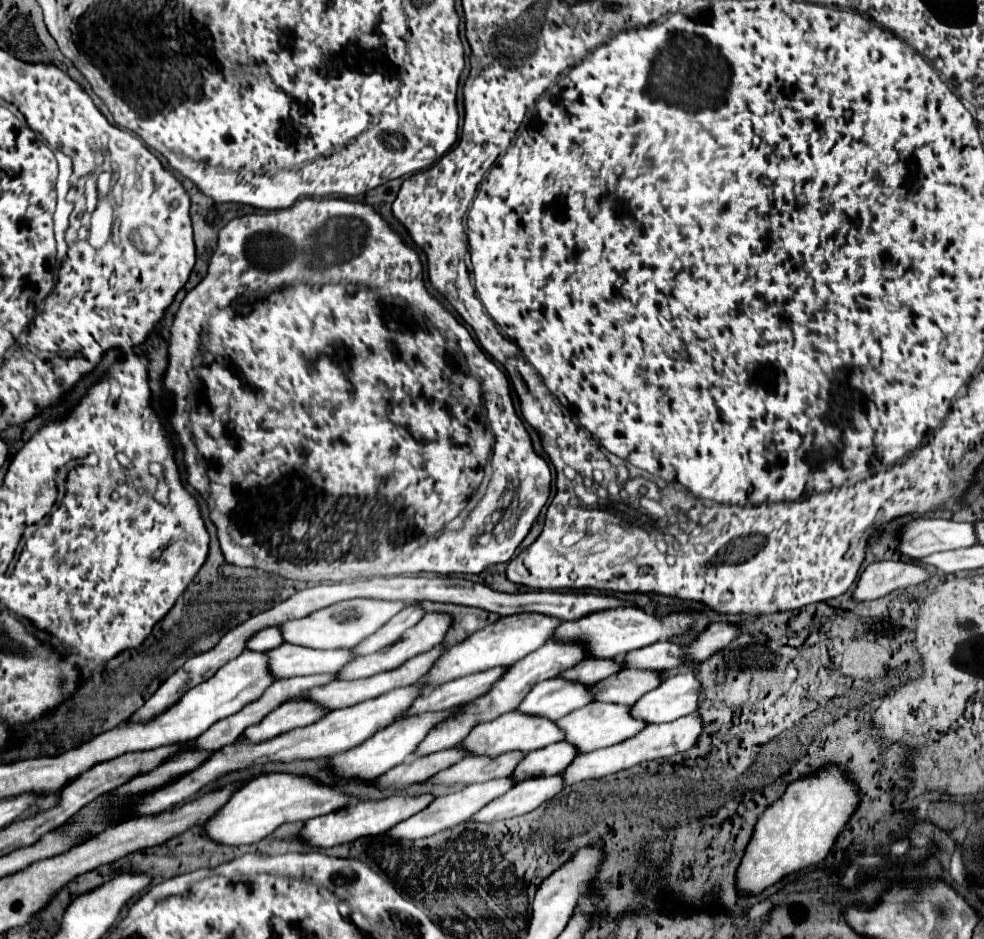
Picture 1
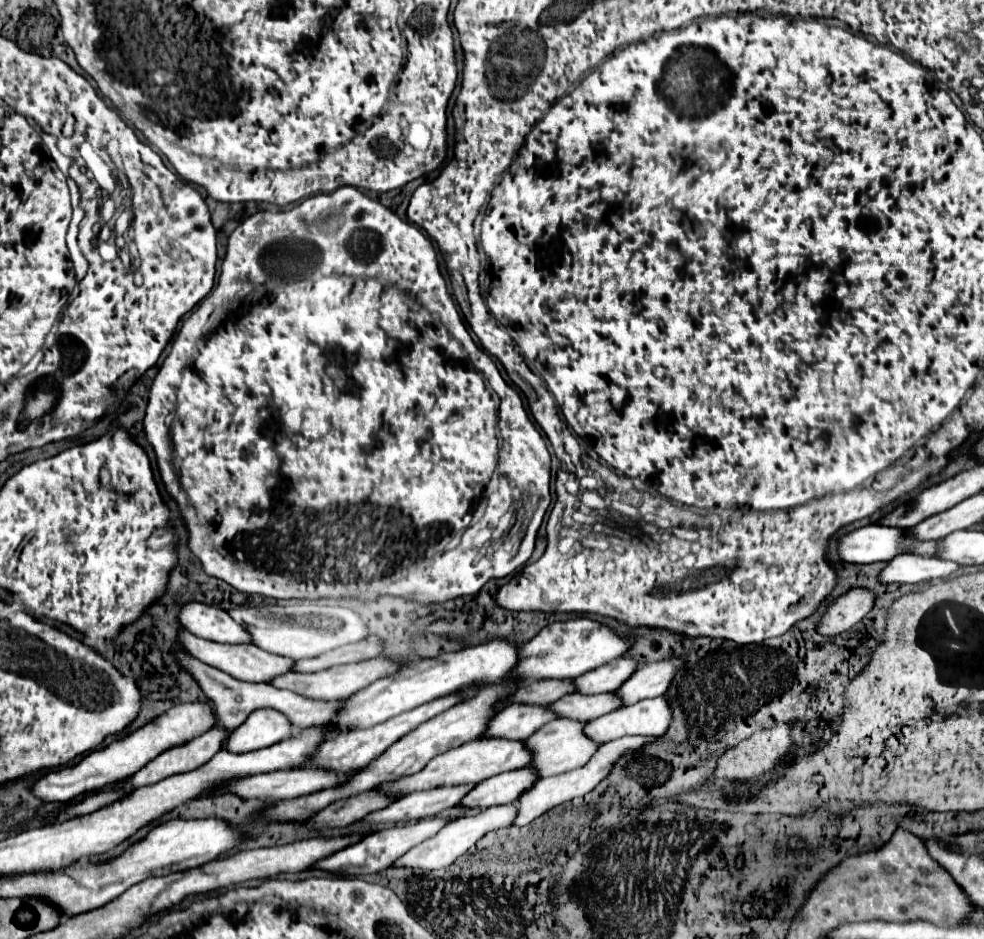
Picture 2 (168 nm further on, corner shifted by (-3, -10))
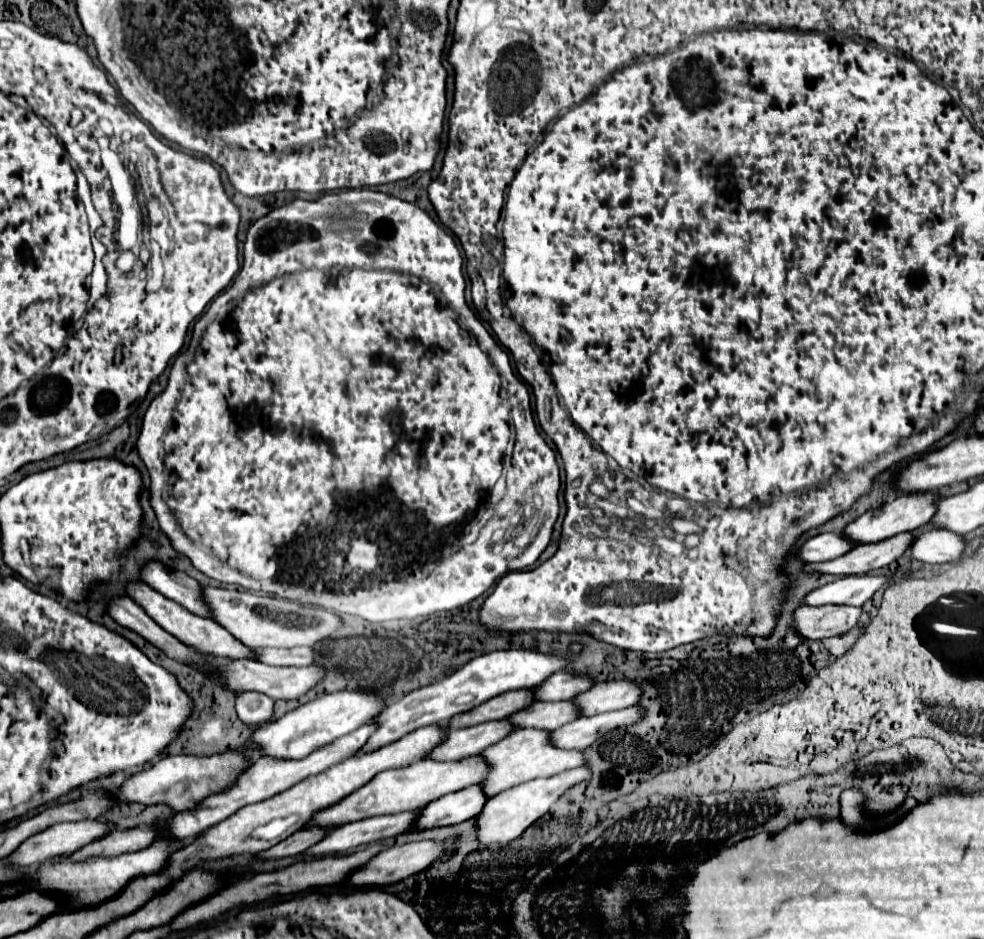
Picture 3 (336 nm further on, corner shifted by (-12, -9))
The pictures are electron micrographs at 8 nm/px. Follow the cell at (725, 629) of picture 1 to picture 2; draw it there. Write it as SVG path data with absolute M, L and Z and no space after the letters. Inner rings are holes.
M680 659L646 663L642 667L638 667L638 671L634 671L634 675L630 675L630 679L626 679L626 683L622 683L622 687L614 693L620 695L624 705L632 705L632 703L638 703L648 697L658 697L658 695L666 693L666 689L672 683L674 673L680 667L682 667Z

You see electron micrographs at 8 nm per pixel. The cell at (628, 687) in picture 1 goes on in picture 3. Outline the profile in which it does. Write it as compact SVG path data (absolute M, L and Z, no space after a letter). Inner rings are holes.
M537 702L531 710L523 710L523 714L513 714L511 722L519 722L519 728L541 728L541 730L557 730L573 720L577 720L581 708L575 702Z

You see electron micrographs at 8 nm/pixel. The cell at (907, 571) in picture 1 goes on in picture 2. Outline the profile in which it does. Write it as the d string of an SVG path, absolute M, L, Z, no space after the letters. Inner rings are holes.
M864 587L850 589L838 599L826 603L820 621L816 623L816 633L824 637L836 637L848 631L858 621L862 621L872 607L874 607L874 595L868 589Z

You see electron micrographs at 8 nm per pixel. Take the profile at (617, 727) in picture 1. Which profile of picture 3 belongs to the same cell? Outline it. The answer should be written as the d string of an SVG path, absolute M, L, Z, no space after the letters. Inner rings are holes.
M525 728L517 730L511 738L505 738L503 742L497 742L491 746L491 750L481 752L485 758L491 762L491 774L483 782L483 790L489 796L495 796L503 790L509 790L517 784L535 780L535 778L549 778L555 774L561 774L571 768L579 768L585 764L585 752L583 750L563 750L551 744L551 732L549 730L535 730L535 728Z

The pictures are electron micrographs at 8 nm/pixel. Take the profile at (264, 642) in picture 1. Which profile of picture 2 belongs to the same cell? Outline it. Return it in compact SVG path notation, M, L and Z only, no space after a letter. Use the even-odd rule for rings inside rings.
M186 603L182 607L182 625L204 639L218 643L250 643L250 635L242 625L234 623L226 611L218 611L218 607L206 607L204 603Z

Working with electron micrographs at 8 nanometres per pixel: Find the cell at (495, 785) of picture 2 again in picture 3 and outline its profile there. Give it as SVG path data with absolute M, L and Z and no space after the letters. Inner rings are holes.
M481 784L463 788L459 792L447 794L423 808L419 822L413 826L417 830L427 830L435 826L451 826L481 814L489 796L483 792Z

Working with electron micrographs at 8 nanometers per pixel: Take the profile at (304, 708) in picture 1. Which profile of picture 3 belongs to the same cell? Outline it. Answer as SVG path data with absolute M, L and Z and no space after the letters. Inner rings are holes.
M243 692L237 696L237 716L239 720L251 728L263 728L273 720L275 702L259 692Z

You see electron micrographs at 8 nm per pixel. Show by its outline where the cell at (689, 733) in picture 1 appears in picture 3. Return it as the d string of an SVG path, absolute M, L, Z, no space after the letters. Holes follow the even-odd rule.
M579 766L575 770L567 770L567 772L559 774L559 776L531 780L531 782L519 784L519 786L515 786L511 790L505 790L503 794L491 796L487 800L487 806L479 814L479 840L481 842L505 844L505 842L511 842L511 840L519 838L533 822L537 822L539 818L543 818L551 810L551 806L557 802L557 798L561 798L575 784L589 782L591 776L593 774L591 774L589 766Z

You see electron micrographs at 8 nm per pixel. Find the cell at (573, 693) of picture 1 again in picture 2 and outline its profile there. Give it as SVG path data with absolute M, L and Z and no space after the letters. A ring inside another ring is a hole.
M508 705L504 711L496 713L494 719L490 719L488 729L480 735L484 739L526 739L530 737L536 729L540 729L544 723L554 721L556 715L548 707L538 707L538 705Z

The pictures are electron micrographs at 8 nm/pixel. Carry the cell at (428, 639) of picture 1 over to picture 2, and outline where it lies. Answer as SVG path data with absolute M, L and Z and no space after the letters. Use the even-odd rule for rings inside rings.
M368 659L368 661L360 661L360 663L346 663L346 665L334 665L330 669L322 669L322 671L314 671L314 673L286 673L286 675L276 675L270 683L278 689L288 689L294 691L296 695L308 697L308 699L322 699L322 701L338 701L338 699L346 699L348 695L368 687L374 679L380 679L384 675L392 675L400 669L402 663L408 661L400 661L394 663L390 659Z

